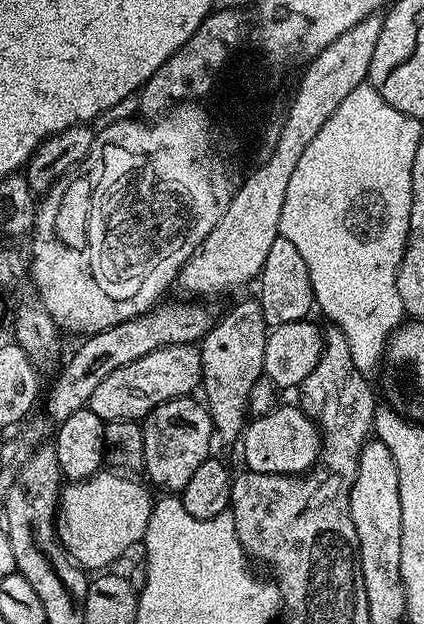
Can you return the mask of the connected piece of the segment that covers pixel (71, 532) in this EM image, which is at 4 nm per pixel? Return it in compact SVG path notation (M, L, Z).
M102 471L85 481L66 484L59 498L59 516L55 521L58 538L65 546L70 558L86 571L101 571L112 561L117 561L135 543L144 540L147 523L150 521L153 497L137 481L133 481L117 471Z

